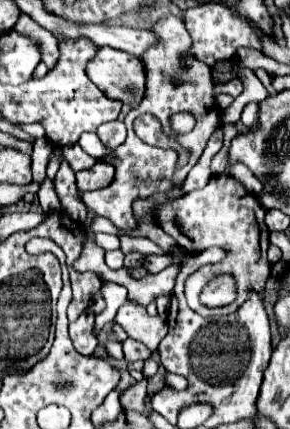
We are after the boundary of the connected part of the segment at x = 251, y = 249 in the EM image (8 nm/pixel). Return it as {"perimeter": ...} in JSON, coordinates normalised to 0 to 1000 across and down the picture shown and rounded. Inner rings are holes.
{"perimeter":[[[734,408],[728,422],[700,436],[700,441],[679,441],[679,445],[659,445],[645,450],[638,459],[597,469],[597,473],[576,473],[576,478],[548,478],[534,487],[534,501],[541,501],[541,520],[562,529],[569,543],[597,548],[597,557],[610,562],[617,576],[631,576],[638,585],[652,590],[693,590],[721,576],[769,576],[783,585],[783,599],[759,613],[707,618],[693,627],[679,629],[659,643],[648,646],[638,660],[638,692],[652,716],[666,725],[679,725],[686,734],[703,739],[724,737],[783,737],[817,725],[817,716],[852,697],[852,674],[872,669],[893,688],[907,688],[907,664],[914,655],[928,650],[928,608],[921,608],[921,576],[928,576],[928,538],[921,538],[921,524],[914,524],[914,506],[900,510],[893,492],[914,492],[914,483],[900,483],[900,473],[886,473],[886,459],[866,455],[845,431],[817,417],[797,417],[797,413],[776,413],[776,408]],[[793,636],[810,646],[810,660],[817,660],[817,697],[810,706],[797,706],[776,716],[721,718],[707,711],[693,711],[686,702],[686,688],[693,688],[693,674],[707,669],[714,655],[724,655],[745,641]]]}

